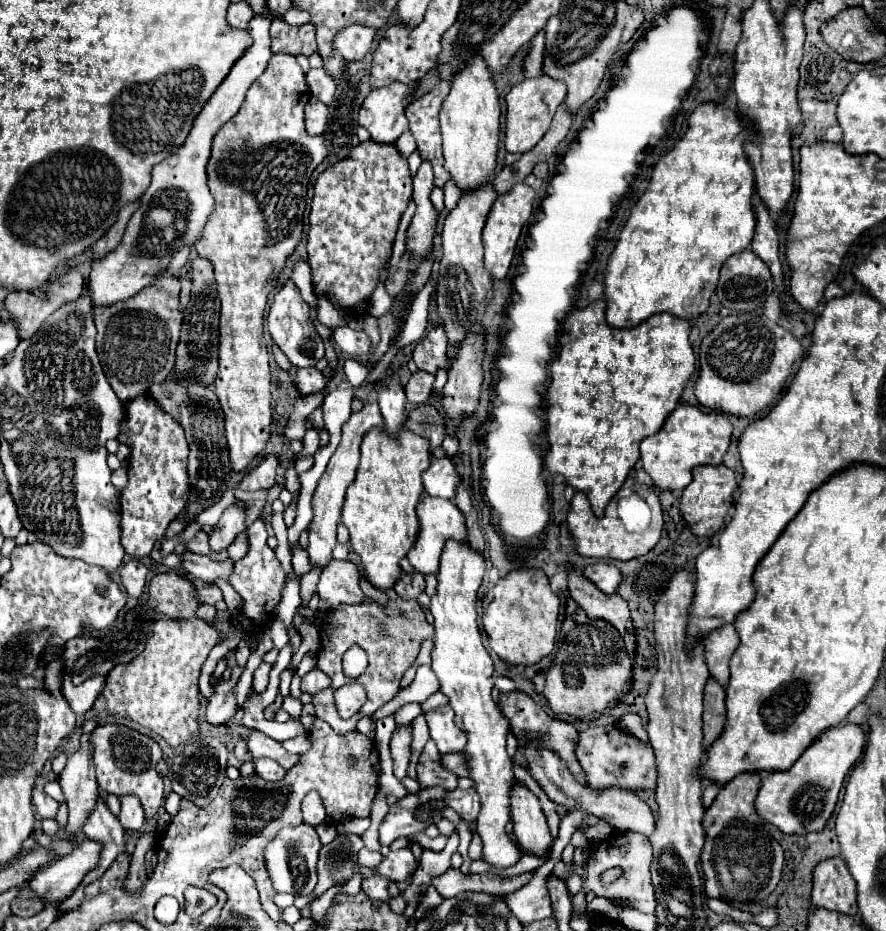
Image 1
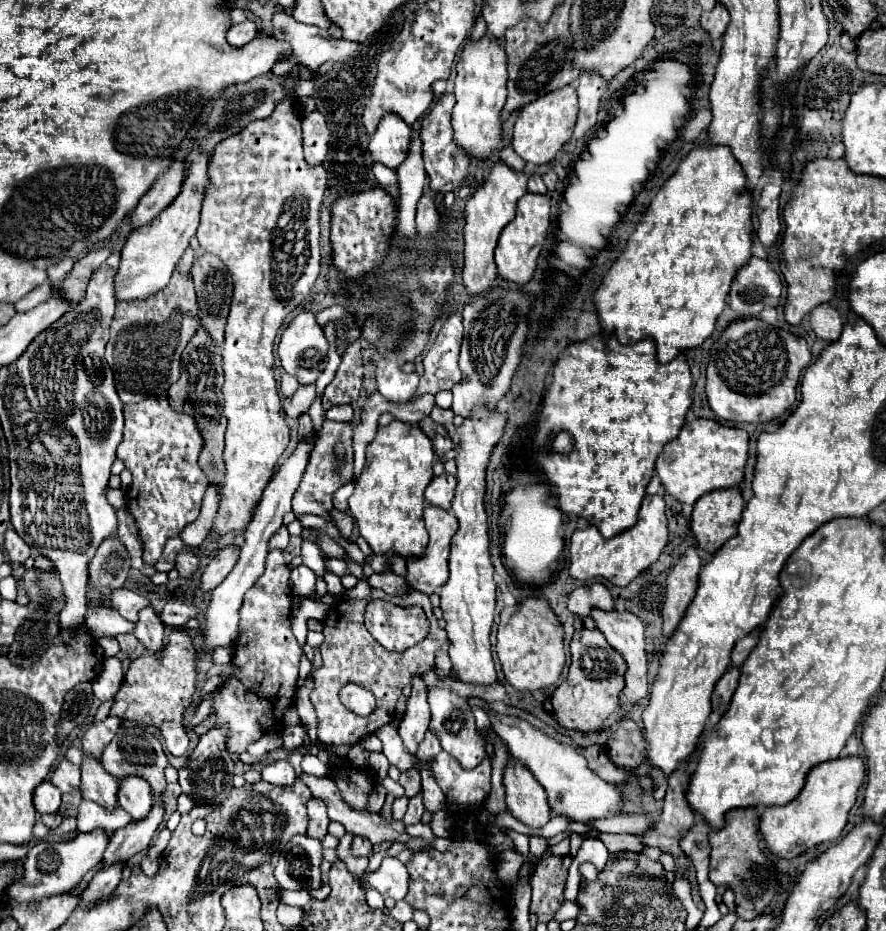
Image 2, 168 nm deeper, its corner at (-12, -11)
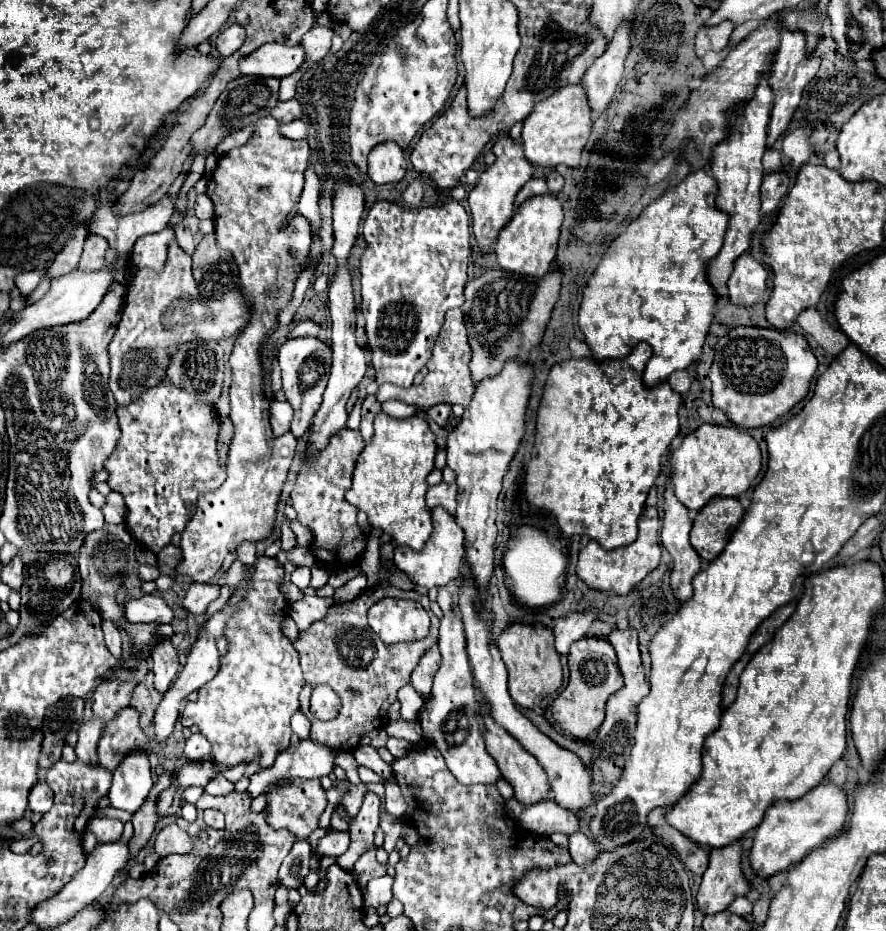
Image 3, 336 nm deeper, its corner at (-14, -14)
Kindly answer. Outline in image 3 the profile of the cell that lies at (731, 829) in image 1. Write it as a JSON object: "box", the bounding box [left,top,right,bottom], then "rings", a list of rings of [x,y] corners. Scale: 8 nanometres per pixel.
{"box":[697,841,749,915],"rings":[[[741,841],[709,851],[709,869],[697,891],[697,909],[703,915],[725,911],[737,895],[749,893],[749,883],[741,873]]]}

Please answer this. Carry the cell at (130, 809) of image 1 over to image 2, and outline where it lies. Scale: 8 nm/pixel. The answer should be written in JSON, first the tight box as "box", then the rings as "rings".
{"box":[119,776,153,822],"rings":[[[129,776],[129,780],[119,782],[119,806],[131,814],[135,822],[143,820],[153,808],[153,794],[149,792],[149,784],[145,780],[137,780],[137,776]]]}

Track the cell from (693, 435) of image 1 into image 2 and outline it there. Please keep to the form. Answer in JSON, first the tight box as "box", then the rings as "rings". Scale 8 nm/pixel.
{"box":[655,418,749,504],"rings":[[[697,418],[685,422],[681,434],[667,442],[657,458],[655,470],[667,494],[683,504],[695,504],[703,494],[719,488],[737,486],[743,480],[743,468],[747,462],[749,434],[741,428],[721,426],[715,420]]]}

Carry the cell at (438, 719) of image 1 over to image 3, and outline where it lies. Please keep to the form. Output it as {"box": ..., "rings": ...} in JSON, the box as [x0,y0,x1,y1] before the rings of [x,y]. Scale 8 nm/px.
{"box":[419,583,501,785],"rings":[[[449,583],[445,587],[439,587],[437,603],[443,609],[441,617],[441,629],[439,629],[439,649],[443,655],[441,667],[433,681],[431,699],[423,705],[419,719],[425,739],[429,739],[443,755],[449,771],[455,775],[455,779],[463,785],[473,783],[497,783],[501,779],[501,771],[497,763],[487,755],[485,743],[481,739],[479,723],[481,717],[475,713],[479,711],[479,701],[475,697],[473,689],[473,675],[471,665],[465,649],[465,635],[463,635],[463,623],[461,615],[457,611],[457,595],[455,595],[455,583]]]}

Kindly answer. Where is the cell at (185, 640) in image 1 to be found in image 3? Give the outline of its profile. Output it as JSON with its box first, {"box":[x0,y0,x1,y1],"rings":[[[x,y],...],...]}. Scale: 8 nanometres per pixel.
{"box":[131,675,163,729],"rings":[[[151,675],[143,679],[143,683],[139,683],[133,691],[133,697],[131,697],[131,707],[141,715],[139,719],[139,725],[141,729],[147,729],[151,723],[153,723],[153,715],[155,715],[155,709],[157,705],[161,703],[163,695],[159,695],[153,687],[153,679]]]}

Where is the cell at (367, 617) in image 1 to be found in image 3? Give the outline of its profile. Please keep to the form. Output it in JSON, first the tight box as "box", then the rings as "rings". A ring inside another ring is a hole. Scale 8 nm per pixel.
{"box":[291,585,439,751],"rings":[[[377,585],[365,589],[357,599],[349,603],[335,603],[323,619],[315,621],[307,631],[299,631],[299,637],[291,641],[293,649],[299,653],[301,669],[307,681],[299,695],[301,713],[309,711],[309,697],[317,683],[327,683],[343,699],[343,711],[339,713],[339,719],[333,719],[329,723],[321,723],[317,719],[311,721],[311,739],[315,739],[317,743],[323,743],[335,751],[353,751],[359,747],[357,741],[365,733],[373,729],[383,729],[389,723],[389,717],[385,713],[389,705],[397,701],[397,691],[409,683],[411,671],[417,667],[423,651],[437,641],[439,619],[429,609],[427,593],[421,591],[397,593],[397,591],[399,589],[395,587]],[[383,597],[401,597],[401,599],[419,601],[431,617],[429,635],[421,641],[401,643],[401,647],[397,649],[381,643],[379,635],[367,623],[367,611]]]}

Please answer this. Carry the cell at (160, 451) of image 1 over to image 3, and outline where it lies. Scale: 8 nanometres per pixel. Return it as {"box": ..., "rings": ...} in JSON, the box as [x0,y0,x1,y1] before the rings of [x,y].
{"box":[103,379,227,553],"rings":[[[165,379],[129,405],[119,405],[117,419],[121,439],[103,465],[109,473],[107,485],[123,495],[129,531],[155,553],[171,541],[173,533],[183,531],[195,515],[199,495],[215,491],[227,477],[217,455],[219,415],[213,403],[197,399]]]}

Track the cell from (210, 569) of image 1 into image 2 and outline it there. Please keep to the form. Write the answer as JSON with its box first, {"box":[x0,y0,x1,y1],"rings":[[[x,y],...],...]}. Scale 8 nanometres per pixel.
{"box":[175,552,199,578],"rings":[[[183,552],[183,554],[177,556],[177,564],[175,566],[177,566],[177,570],[179,570],[179,574],[183,578],[191,578],[195,574],[195,570],[199,568],[199,558],[189,554],[189,552]]]}

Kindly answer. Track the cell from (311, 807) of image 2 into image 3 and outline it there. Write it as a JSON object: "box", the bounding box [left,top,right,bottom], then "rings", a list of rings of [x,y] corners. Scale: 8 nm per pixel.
{"box":[265,779,327,839],"rings":[[[277,779],[265,789],[267,795],[267,825],[273,829],[289,829],[297,839],[307,839],[315,829],[319,815],[327,807],[325,789],[319,779]]]}

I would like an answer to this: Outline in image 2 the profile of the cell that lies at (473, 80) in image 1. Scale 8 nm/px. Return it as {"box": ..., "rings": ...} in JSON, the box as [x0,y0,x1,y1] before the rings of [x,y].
{"box":[451,34,507,160],"rings":[[[485,34],[479,42],[467,44],[459,56],[457,62],[457,78],[455,78],[455,98],[457,104],[453,108],[451,126],[453,126],[453,140],[455,144],[469,154],[475,160],[487,160],[493,150],[499,150],[503,146],[503,122],[501,122],[501,110],[507,100],[507,56],[503,50],[503,44],[499,40],[493,40],[493,36]]]}

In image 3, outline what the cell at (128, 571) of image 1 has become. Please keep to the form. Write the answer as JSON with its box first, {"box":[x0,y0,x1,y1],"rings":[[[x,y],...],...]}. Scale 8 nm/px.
{"box":[151,641,179,693],"rings":[[[171,641],[159,643],[159,647],[155,647],[151,659],[153,659],[153,673],[155,673],[153,685],[159,693],[165,693],[169,689],[169,685],[173,683],[173,679],[177,677],[177,673],[179,673],[177,651],[171,645]]]}

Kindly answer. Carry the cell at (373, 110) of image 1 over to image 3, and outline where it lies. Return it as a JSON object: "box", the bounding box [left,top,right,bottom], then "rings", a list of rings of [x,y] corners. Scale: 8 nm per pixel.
{"box":[369,143,407,185],"rings":[[[381,143],[369,155],[369,179],[377,185],[399,183],[405,177],[407,161],[395,143]]]}

